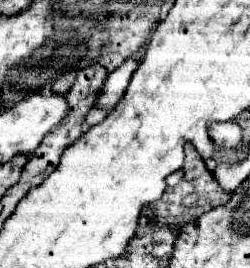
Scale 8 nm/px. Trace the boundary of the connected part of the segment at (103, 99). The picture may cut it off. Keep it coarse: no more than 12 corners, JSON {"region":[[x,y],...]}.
{"region":[[130,58],[104,82],[94,106],[110,112],[138,64]]}

